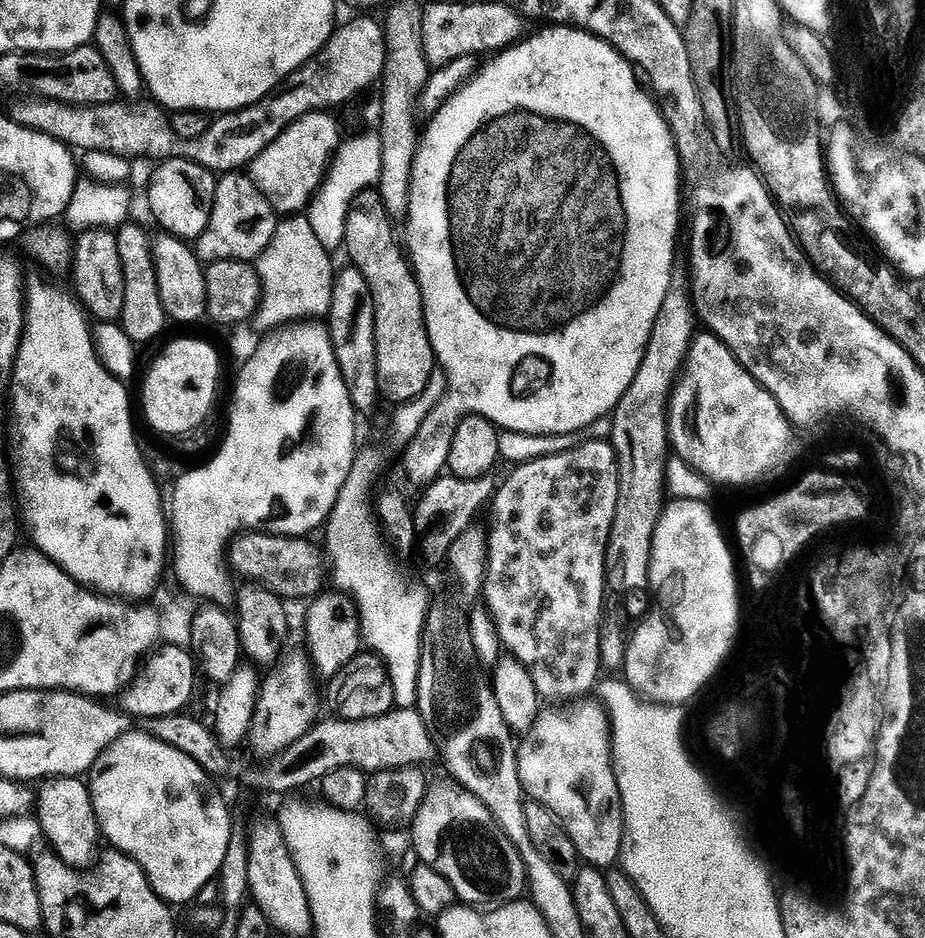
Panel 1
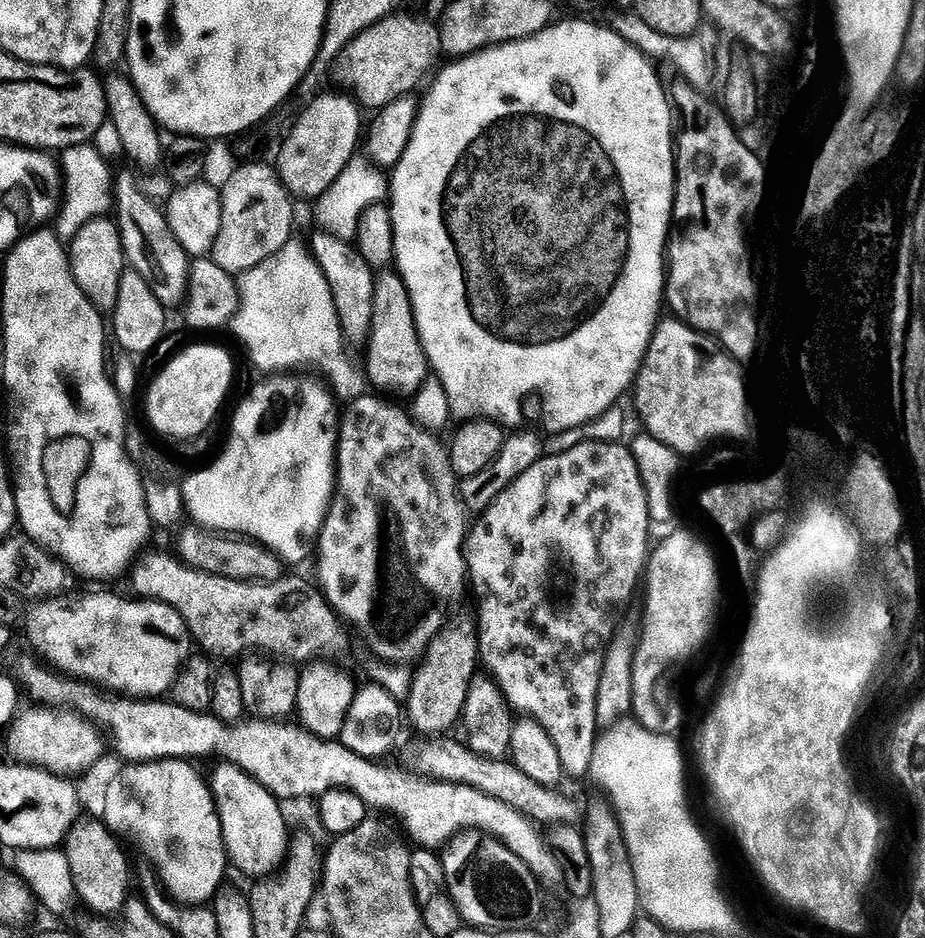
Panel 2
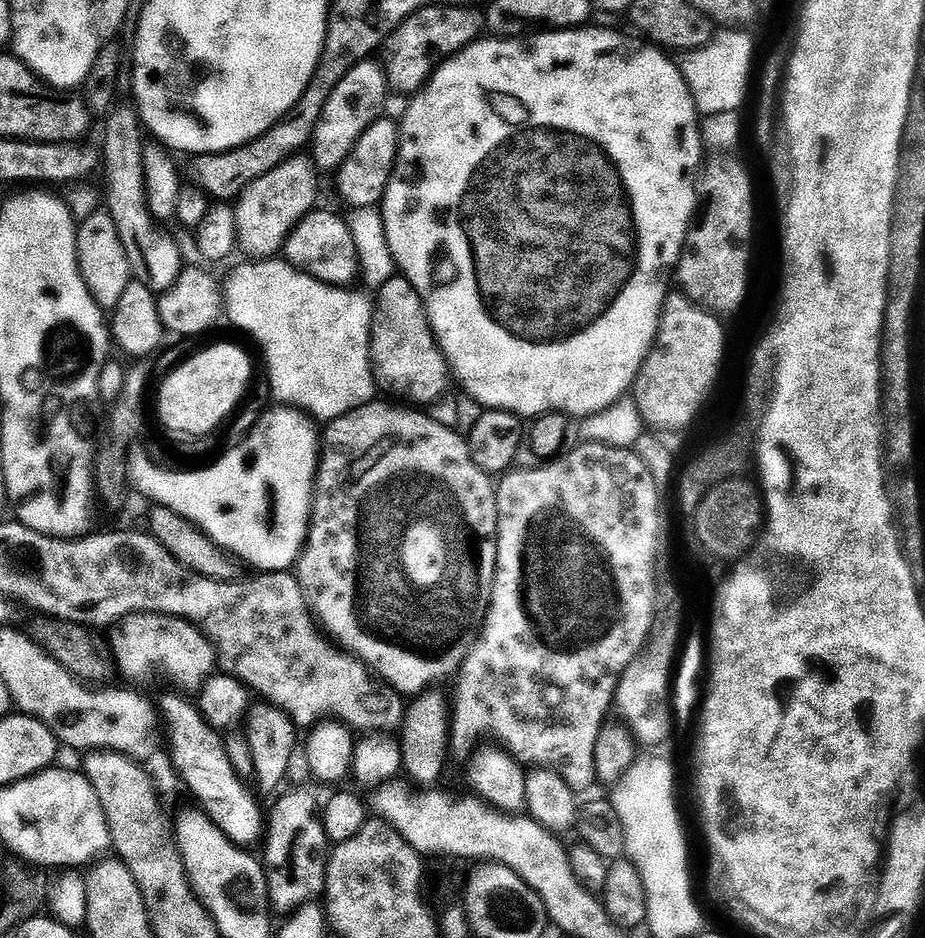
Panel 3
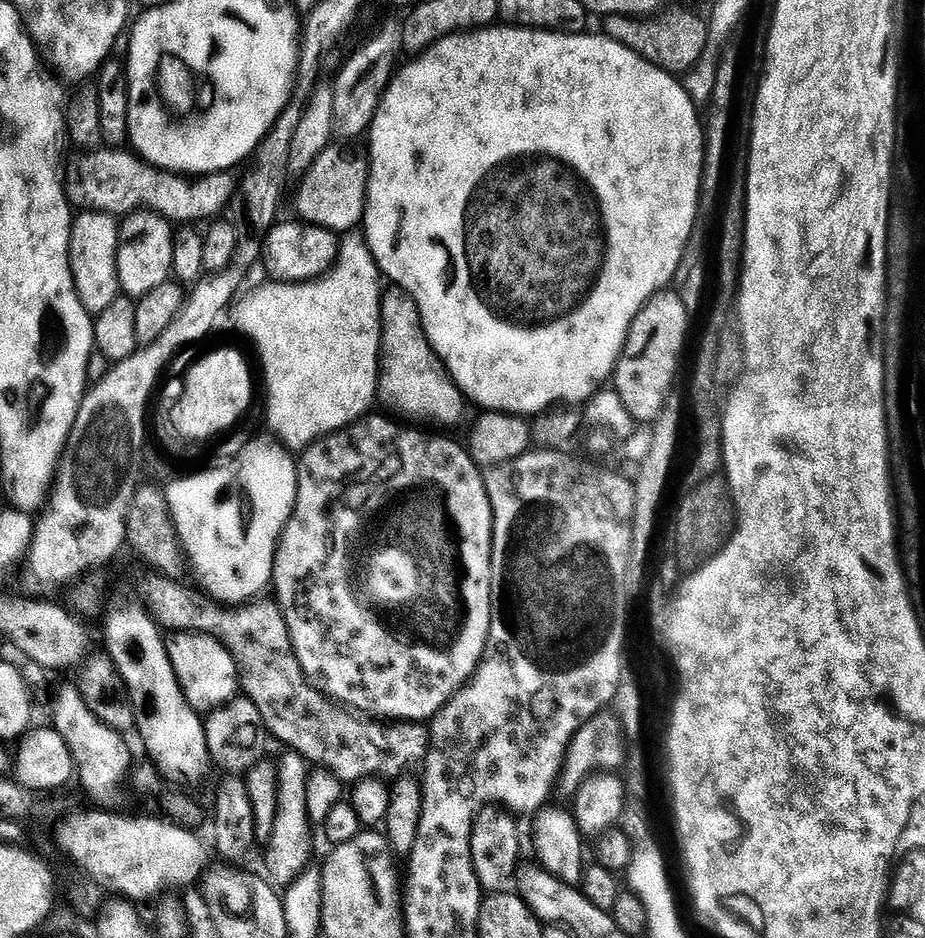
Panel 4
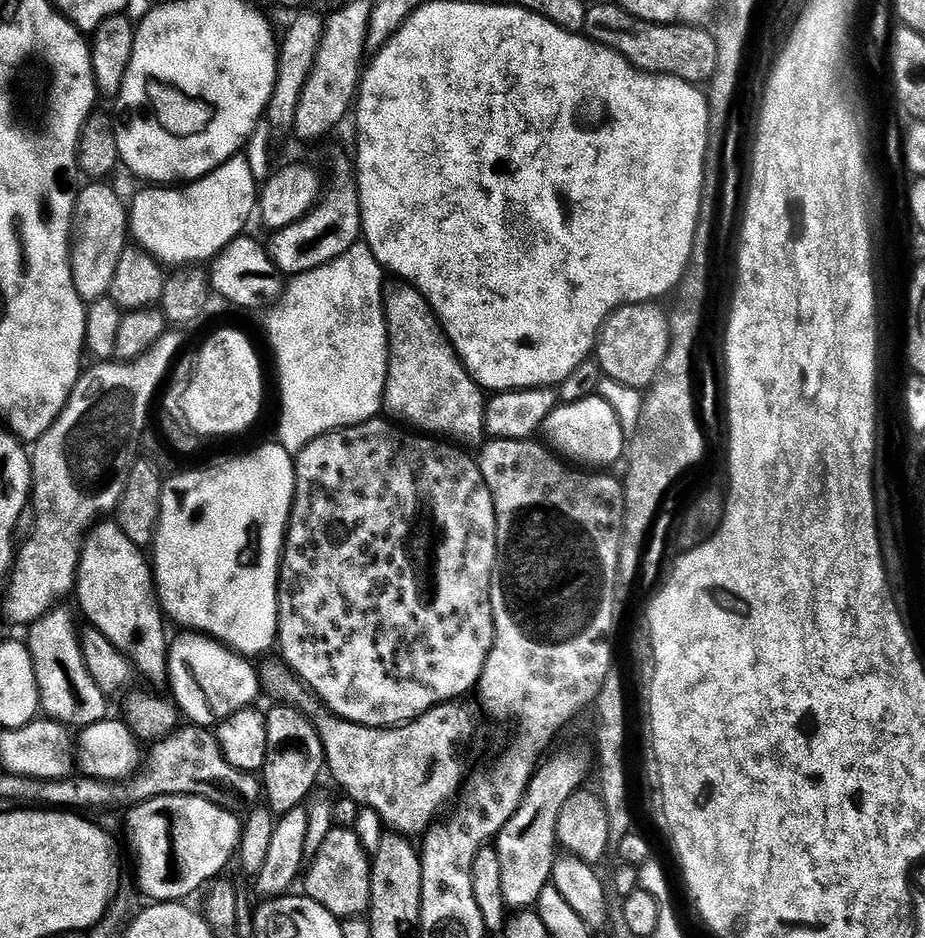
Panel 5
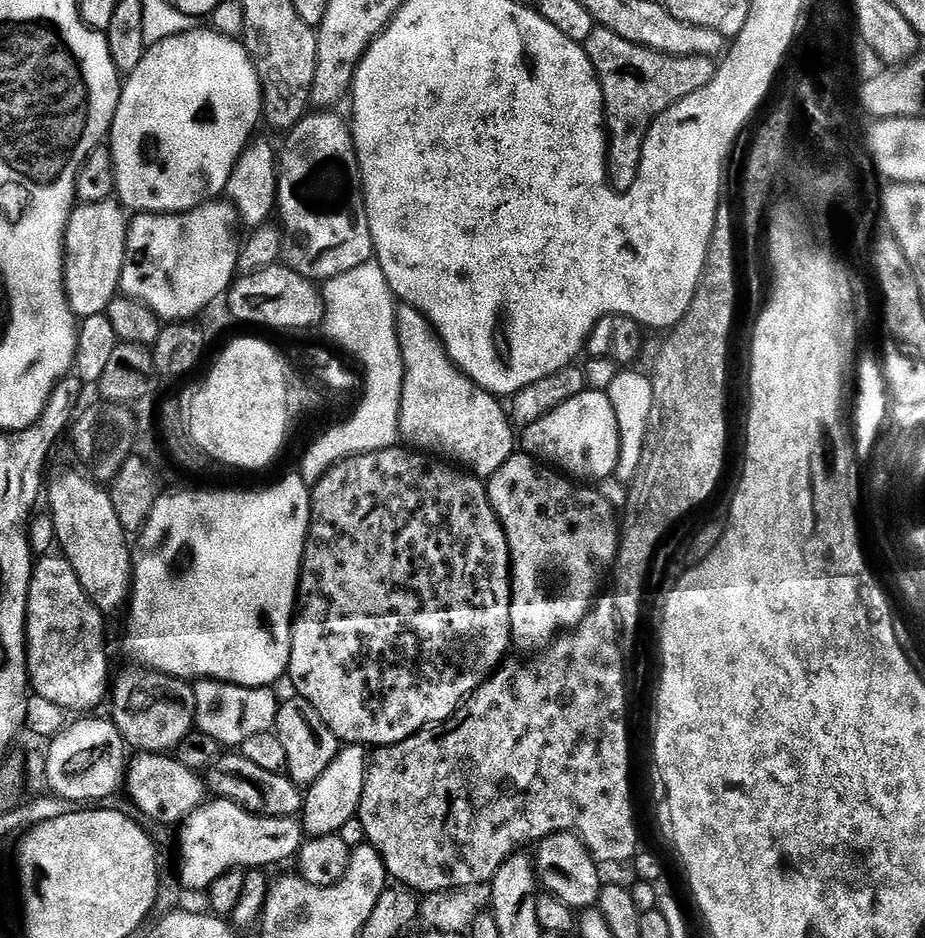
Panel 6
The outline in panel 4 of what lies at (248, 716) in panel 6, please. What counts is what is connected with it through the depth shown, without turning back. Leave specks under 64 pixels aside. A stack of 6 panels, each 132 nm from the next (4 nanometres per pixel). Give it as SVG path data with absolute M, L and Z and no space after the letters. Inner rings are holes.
M180 630L167 637L170 662L184 691L186 702L199 714L211 714L237 699L240 673L228 648L214 636L195 630Z

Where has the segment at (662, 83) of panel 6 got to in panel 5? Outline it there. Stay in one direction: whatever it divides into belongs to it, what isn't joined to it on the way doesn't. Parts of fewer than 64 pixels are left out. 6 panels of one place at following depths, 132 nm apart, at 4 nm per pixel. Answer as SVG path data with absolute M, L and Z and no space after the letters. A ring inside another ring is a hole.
M606 4L601 8L600 20L592 13L592 10L585 11L583 35L596 44L613 48L642 72L676 76L679 80L685 80L687 84L697 86L711 81L718 62L718 54L716 53L716 37L707 27L691 28L688 24L679 26L647 24L629 16L619 5L612 4ZM672 52L676 52L676 68L672 68L672 64L664 64L664 60L672 60Z

